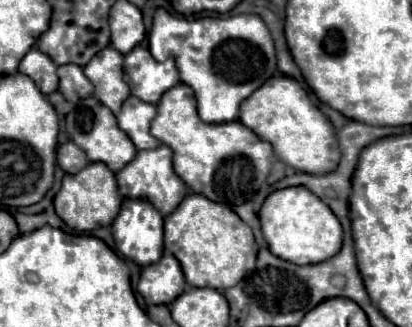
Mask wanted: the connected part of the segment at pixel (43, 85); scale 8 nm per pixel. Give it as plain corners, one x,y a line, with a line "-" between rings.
31,48
19,64
19,72
29,76
45,96
57,90
59,78
55,70
57,66
53,64
53,60
49,56
43,56
43,52
39,52
37,48

